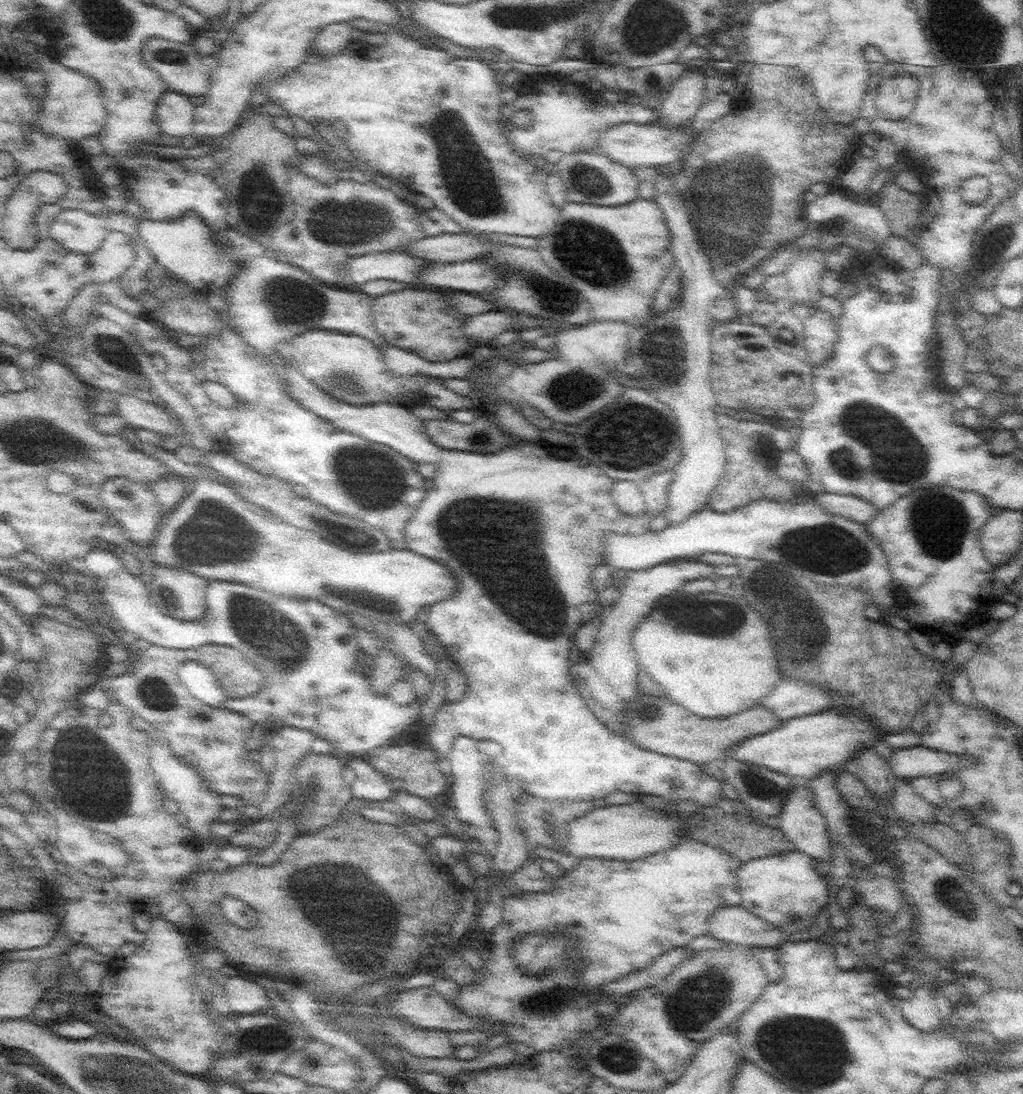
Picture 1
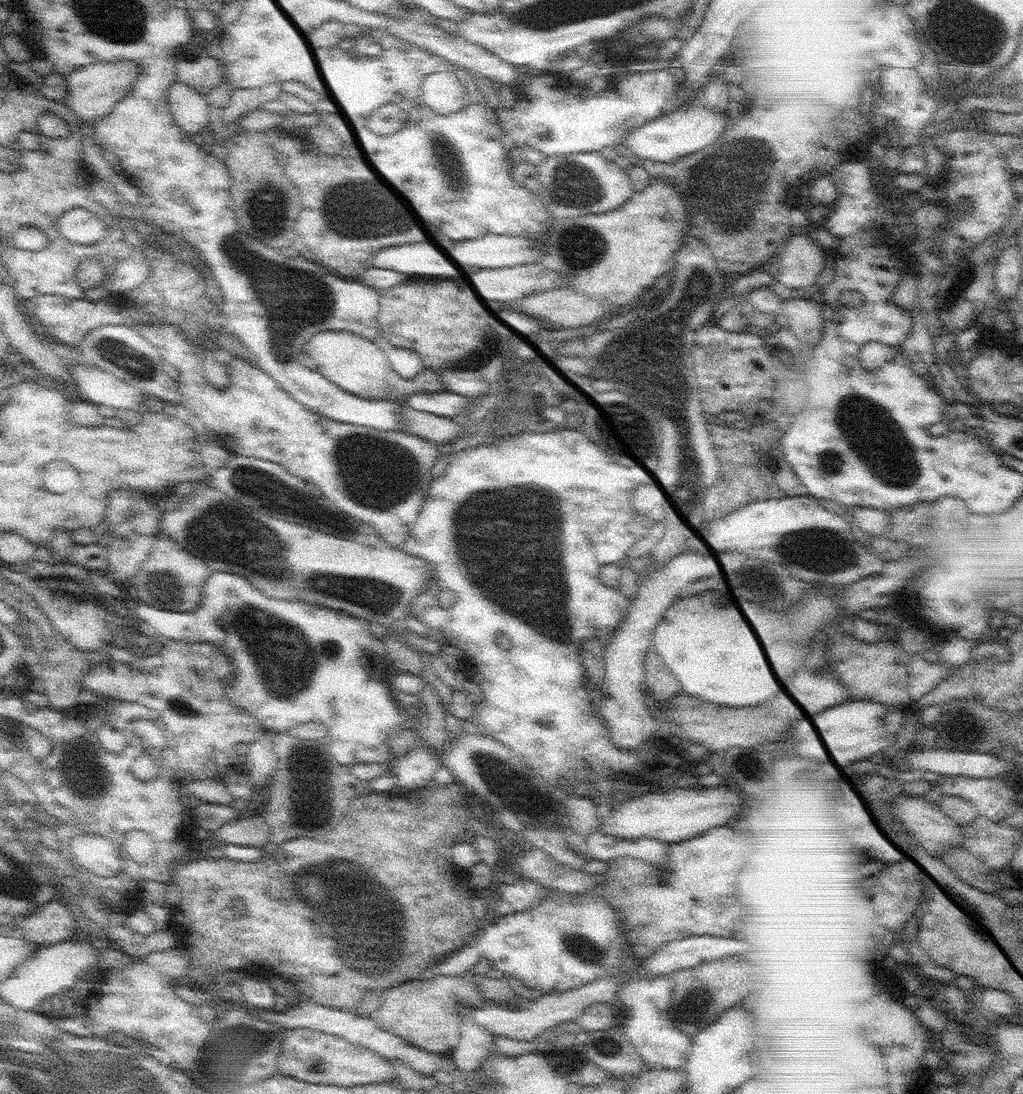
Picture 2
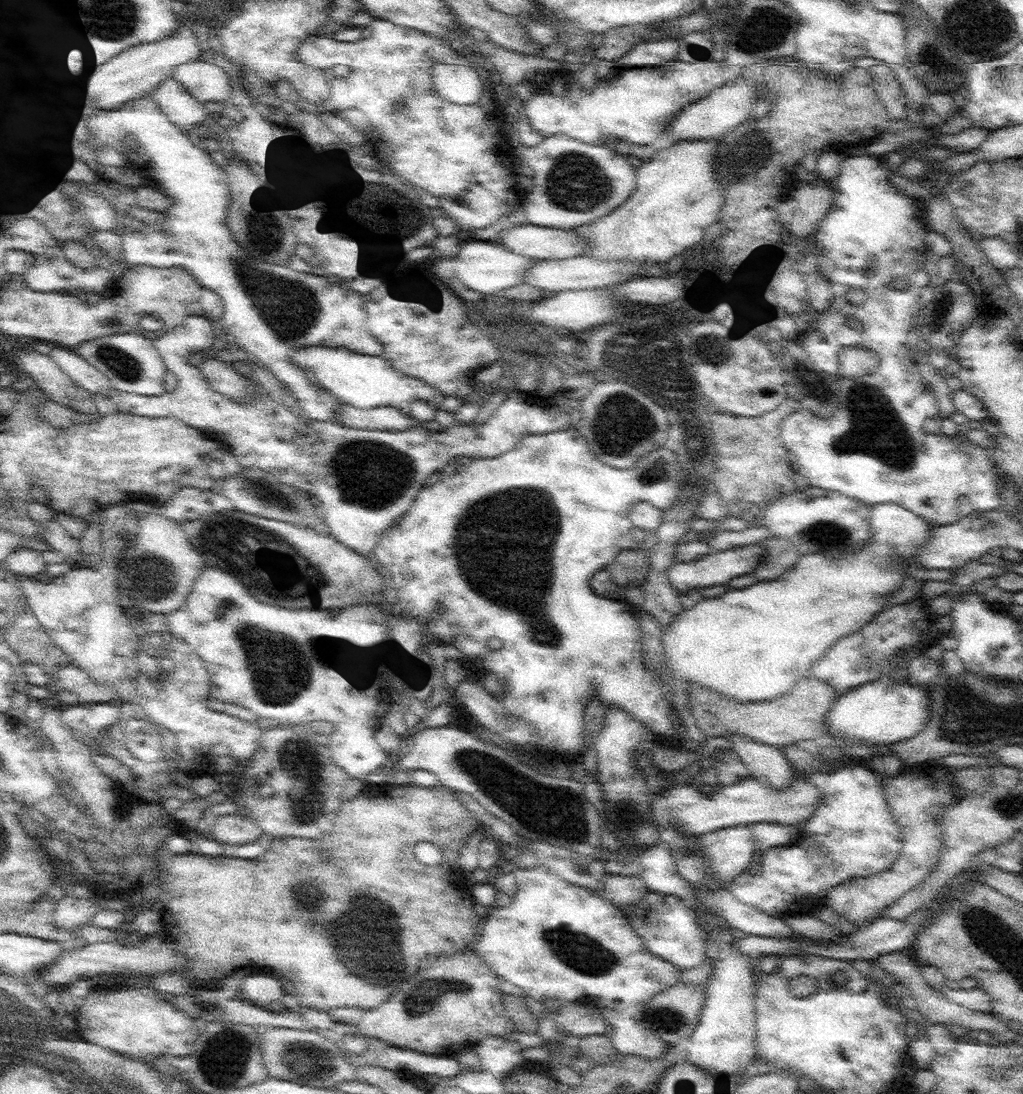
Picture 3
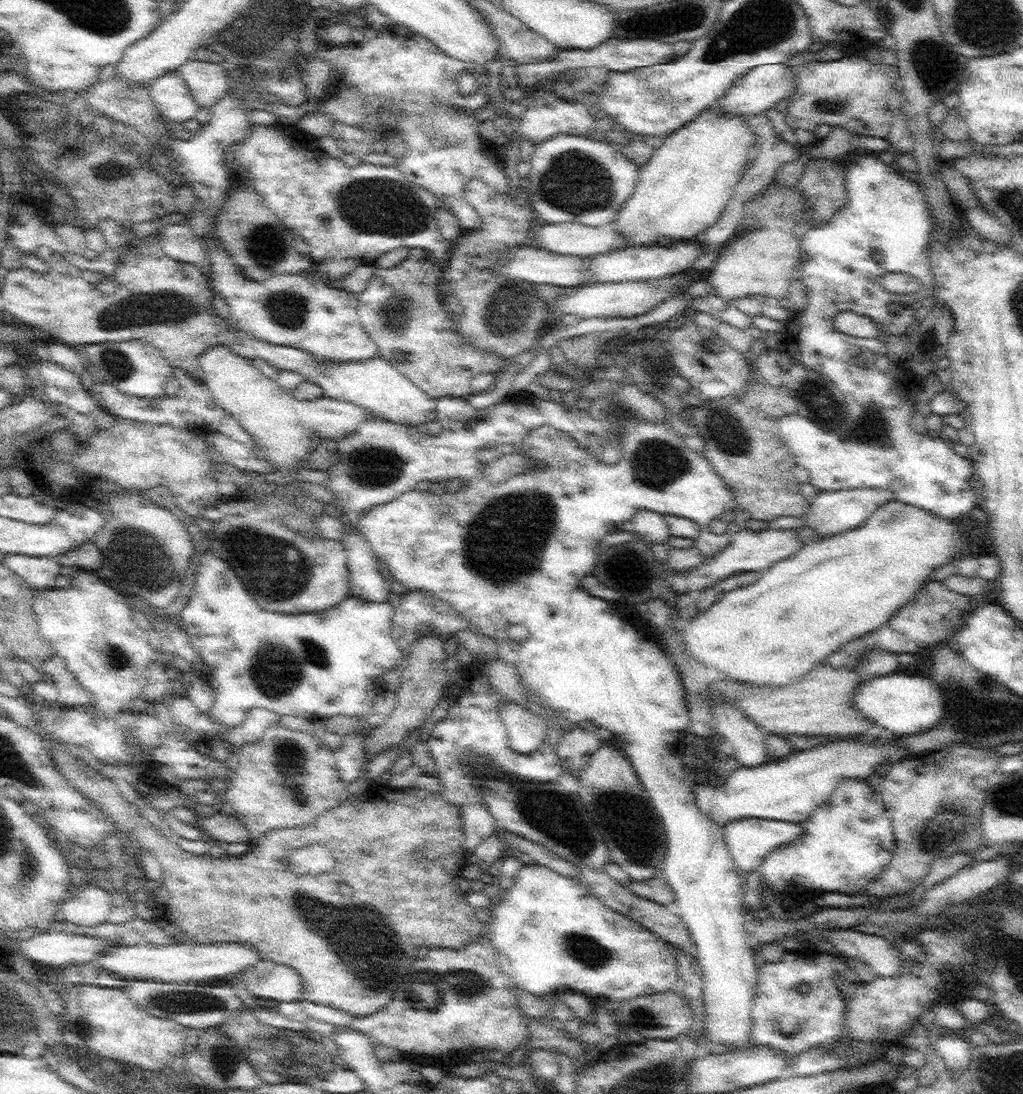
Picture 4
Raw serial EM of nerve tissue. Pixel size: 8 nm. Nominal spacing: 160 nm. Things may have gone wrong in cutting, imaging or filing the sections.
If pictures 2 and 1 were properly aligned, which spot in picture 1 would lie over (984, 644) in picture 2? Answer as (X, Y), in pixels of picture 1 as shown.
(990, 639)

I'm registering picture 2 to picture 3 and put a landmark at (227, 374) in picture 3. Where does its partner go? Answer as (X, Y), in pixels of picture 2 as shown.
(232, 370)

